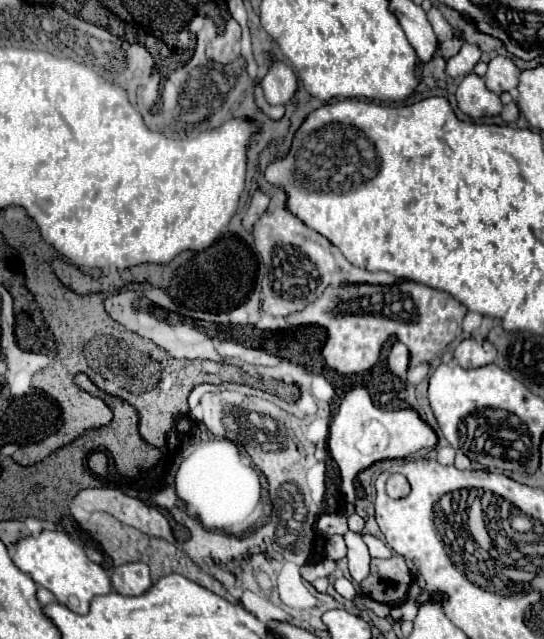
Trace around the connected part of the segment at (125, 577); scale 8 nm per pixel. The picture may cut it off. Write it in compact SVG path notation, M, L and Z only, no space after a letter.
M133 562L133 564L117 566L111 574L111 586L117 594L123 594L123 596L143 594L151 586L151 576L149 576L147 564Z

